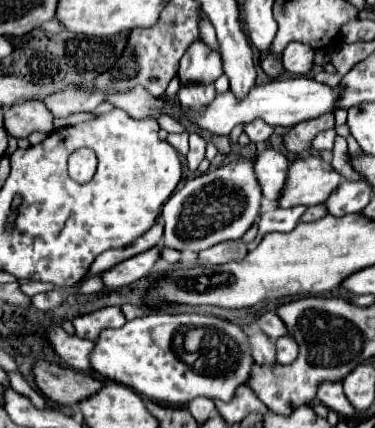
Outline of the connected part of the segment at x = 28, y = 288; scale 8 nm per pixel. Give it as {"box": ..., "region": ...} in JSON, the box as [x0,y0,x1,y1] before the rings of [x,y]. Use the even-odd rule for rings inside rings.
{"box":[20,281,57,297],"region":[[[30,281],[29,283],[21,284],[20,288],[22,292],[29,297],[33,297],[35,294],[39,294],[43,292],[57,290],[57,287],[53,286],[52,284],[43,283],[43,282],[33,282],[33,281]]]}

